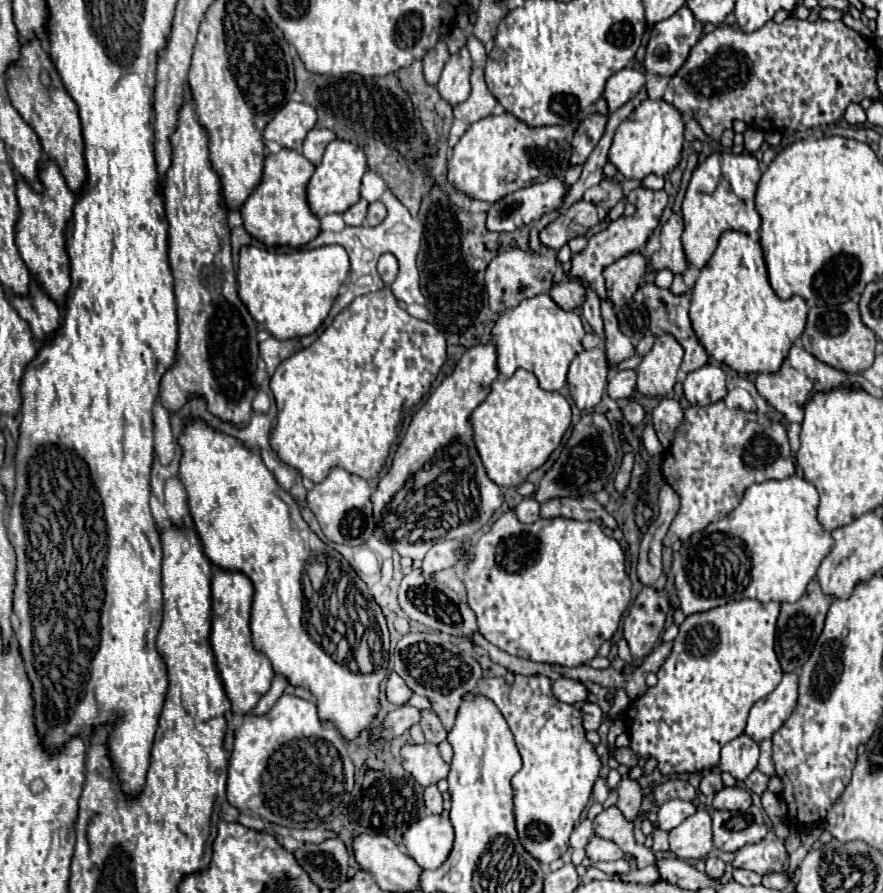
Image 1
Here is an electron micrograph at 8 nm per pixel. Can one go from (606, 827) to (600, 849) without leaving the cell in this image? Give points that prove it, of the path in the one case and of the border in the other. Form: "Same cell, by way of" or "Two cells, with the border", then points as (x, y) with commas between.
Two cells, with the border (595, 833), (598, 836), (604, 838), (604, 840), (614, 841), (616, 844), (618, 844), (618, 846), (620, 846), (620, 848), (625, 853)

